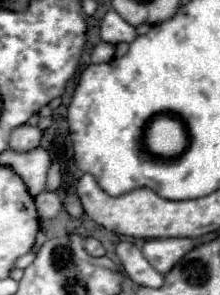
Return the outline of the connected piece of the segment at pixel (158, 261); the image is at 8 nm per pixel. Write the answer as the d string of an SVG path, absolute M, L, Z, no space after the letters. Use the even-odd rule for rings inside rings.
M148 239L142 247L142 255L154 269L158 269L162 275L166 275L190 249L194 247L192 239Z

